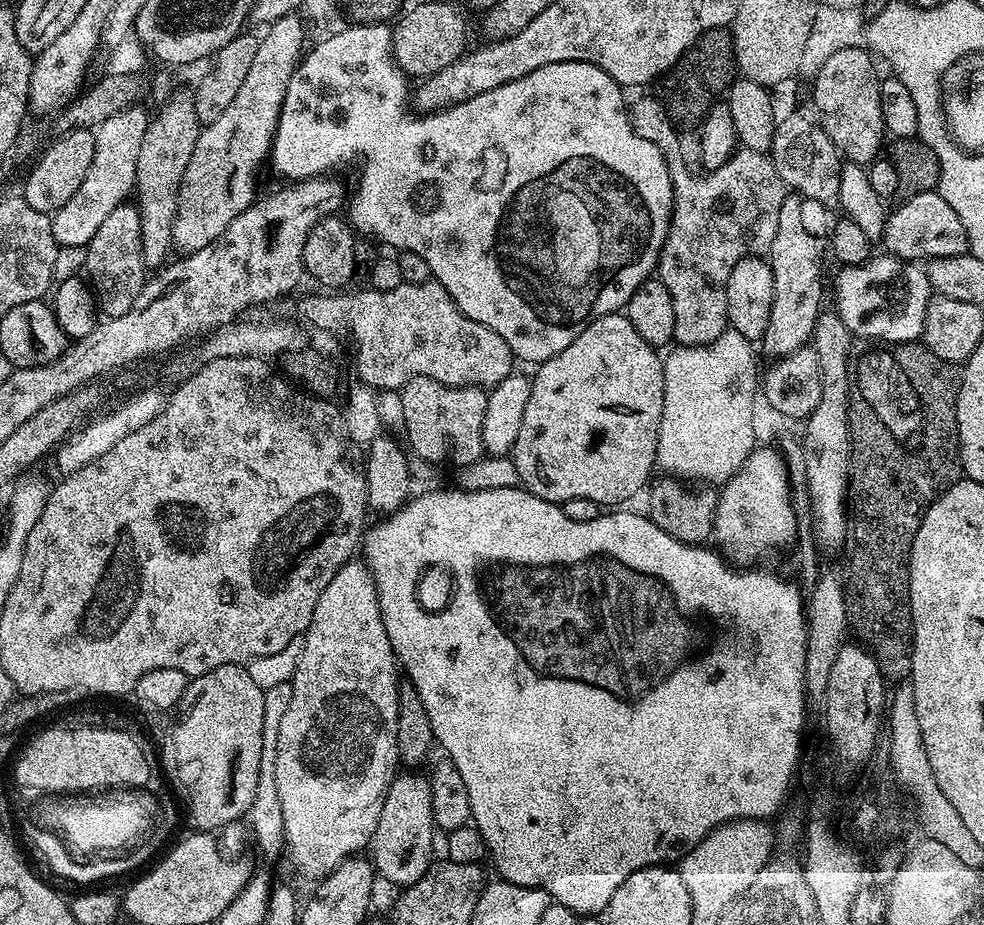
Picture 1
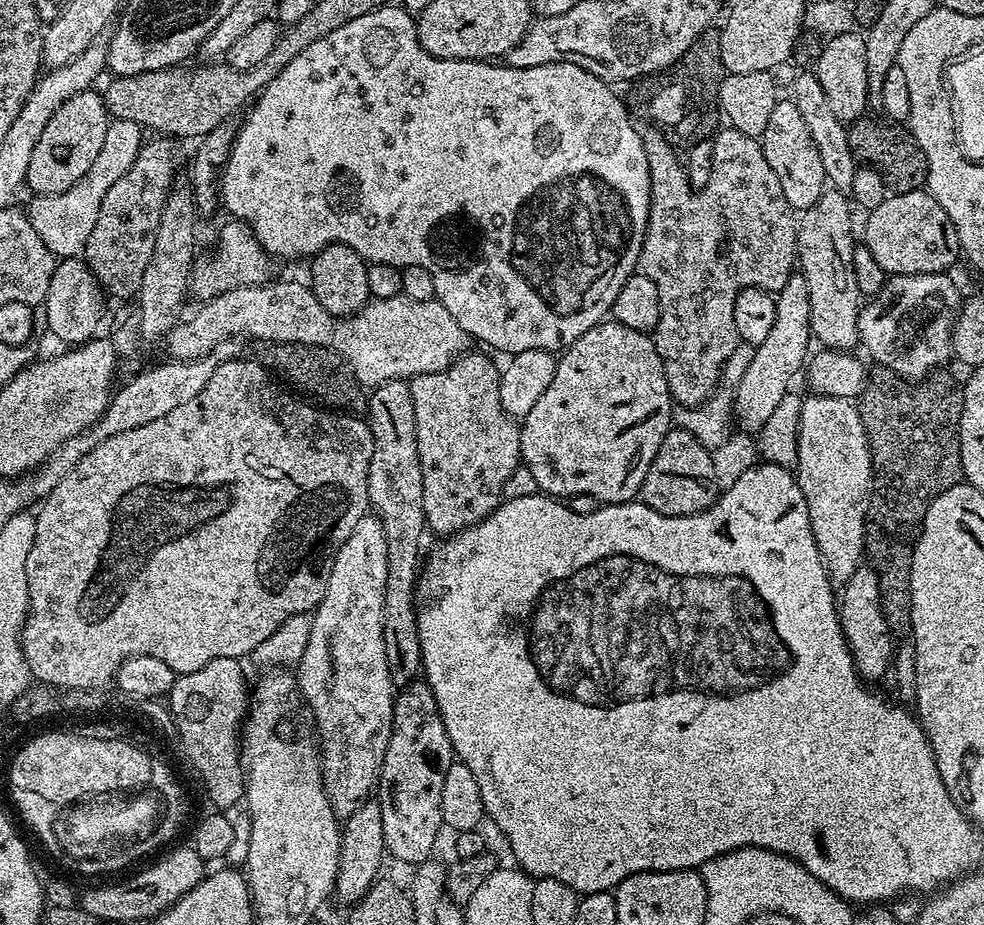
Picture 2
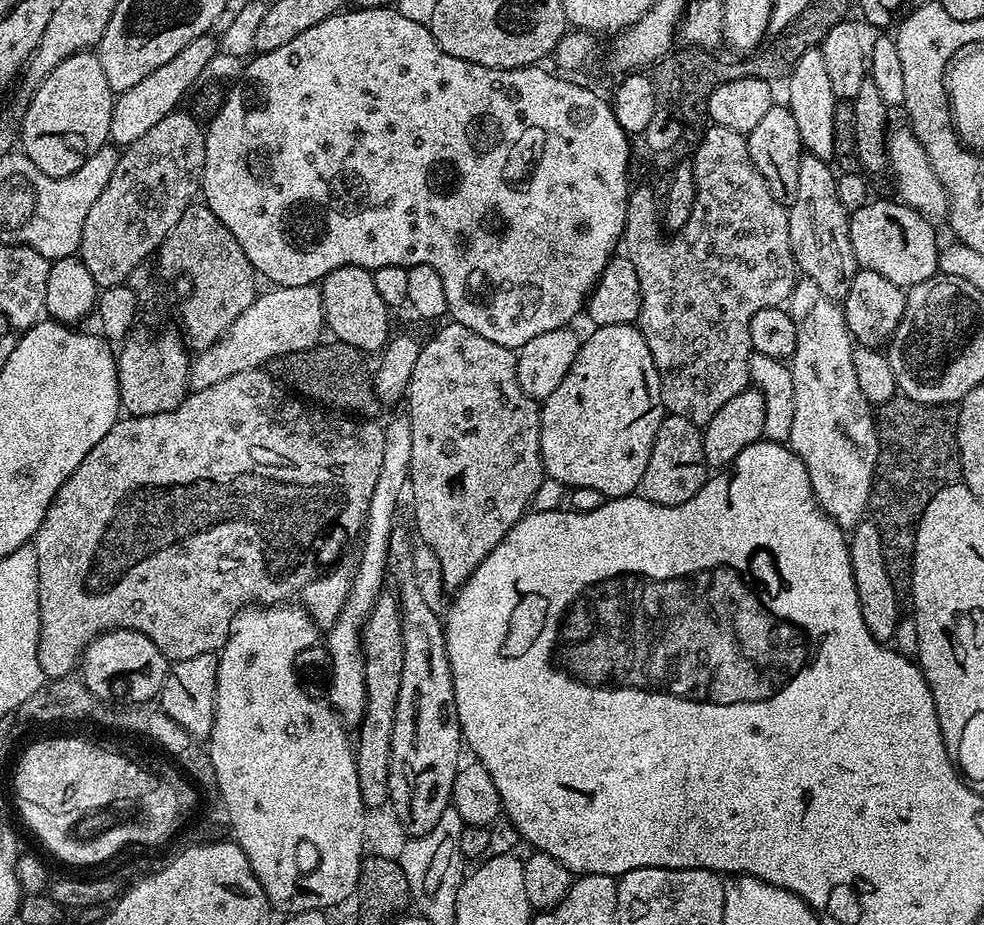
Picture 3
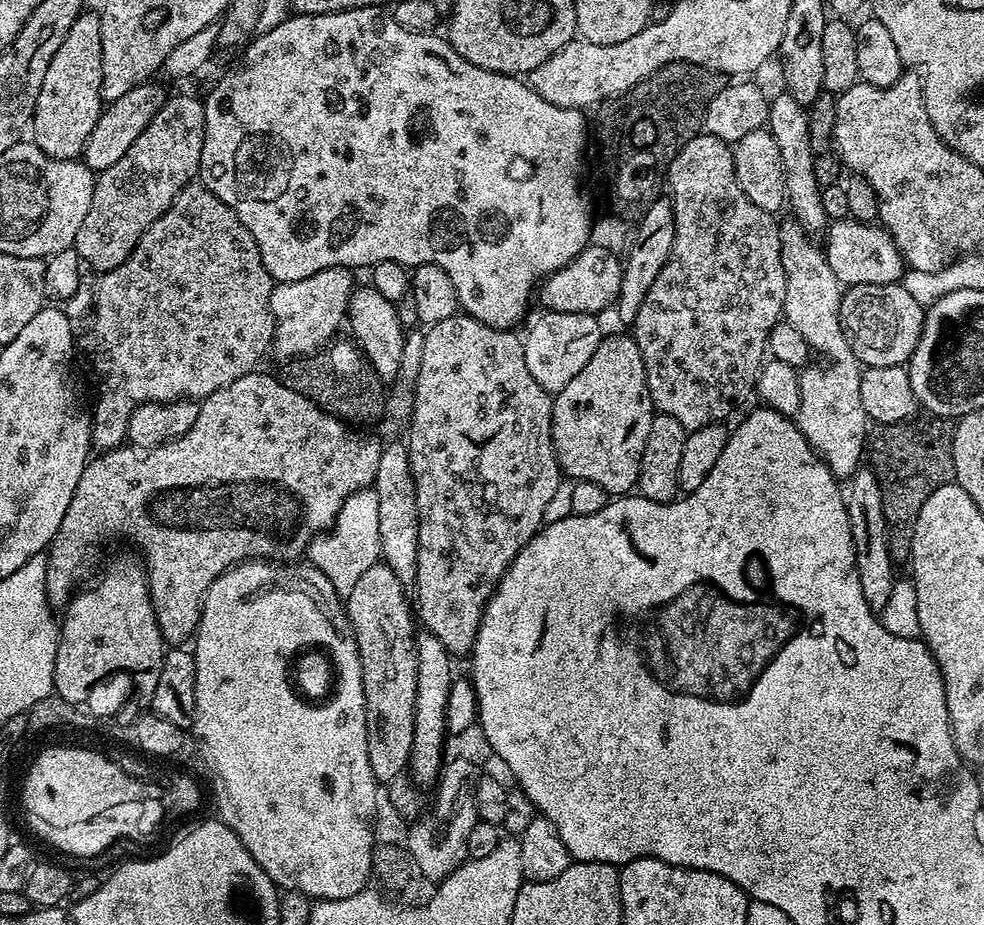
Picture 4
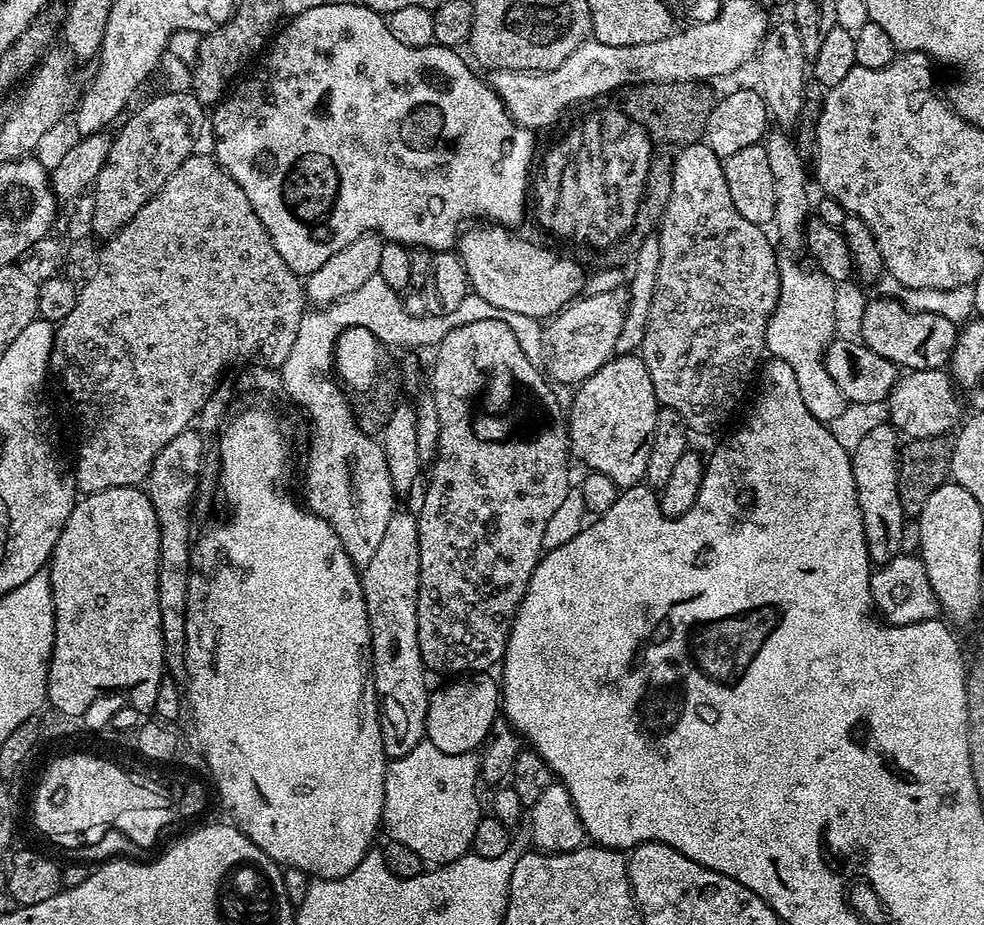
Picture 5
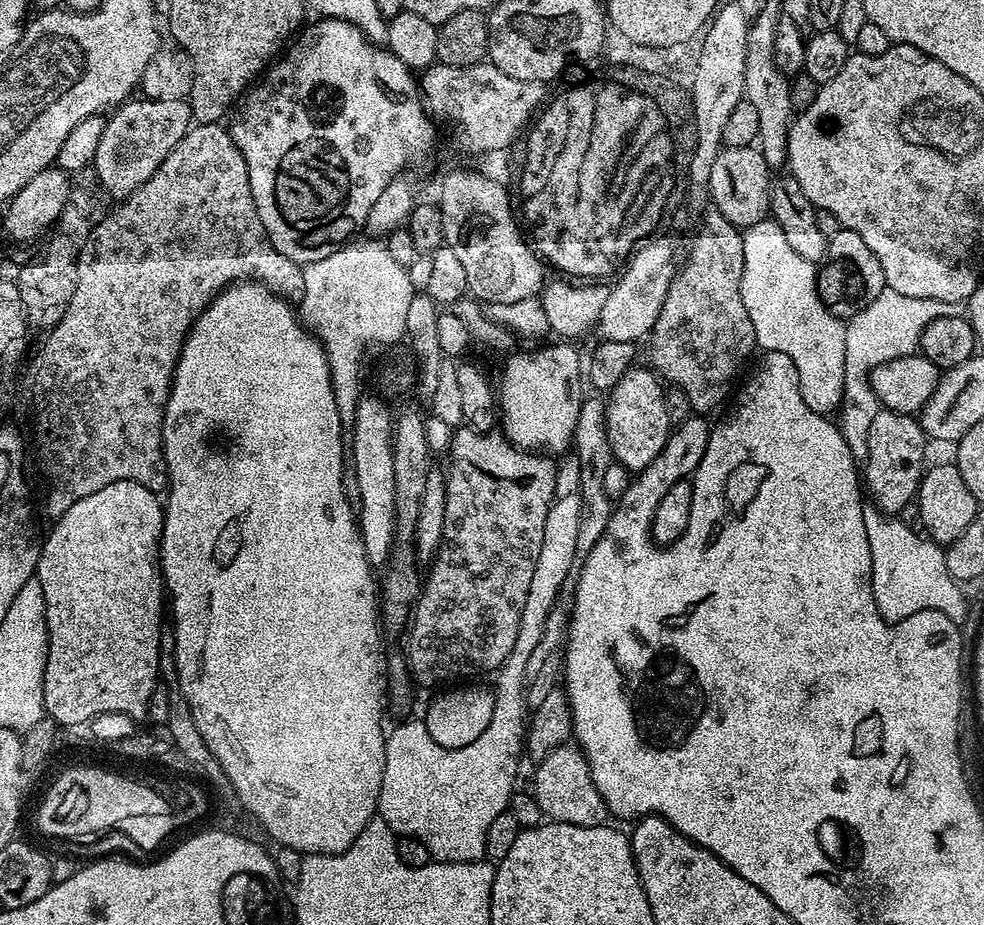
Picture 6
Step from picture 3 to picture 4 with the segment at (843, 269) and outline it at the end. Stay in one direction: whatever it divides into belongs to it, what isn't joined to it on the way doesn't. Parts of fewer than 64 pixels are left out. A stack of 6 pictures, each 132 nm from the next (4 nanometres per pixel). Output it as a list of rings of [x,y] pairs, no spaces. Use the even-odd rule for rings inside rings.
[[[780,90],[780,93],[774,95],[768,102],[768,123],[766,125],[768,132],[778,142],[778,154],[782,154],[782,170],[784,171],[784,190],[786,193],[786,204],[790,209],[791,215],[804,227],[805,232],[809,234],[823,233],[826,225],[829,223],[826,214],[822,210],[822,198],[820,197],[821,184],[814,178],[814,156],[810,146],[810,126],[808,125],[808,108],[799,104],[796,99],[786,90]]]

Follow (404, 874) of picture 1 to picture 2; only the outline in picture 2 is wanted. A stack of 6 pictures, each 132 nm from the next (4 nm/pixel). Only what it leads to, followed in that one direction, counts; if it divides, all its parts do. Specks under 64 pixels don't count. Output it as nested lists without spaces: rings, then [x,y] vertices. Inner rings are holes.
[[[417,678],[392,702],[392,729],[380,767],[378,799],[382,810],[382,834],[389,857],[419,866],[433,859],[432,847],[445,827],[442,818],[442,782],[454,762],[450,734],[442,722],[438,702],[430,686]]]

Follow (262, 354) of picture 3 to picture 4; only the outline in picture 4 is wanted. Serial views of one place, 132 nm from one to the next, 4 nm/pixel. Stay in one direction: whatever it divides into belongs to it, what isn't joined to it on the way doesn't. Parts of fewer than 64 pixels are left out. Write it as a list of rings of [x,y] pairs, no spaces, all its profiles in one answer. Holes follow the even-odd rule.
[[[327,268],[293,284],[277,283],[273,287],[270,306],[272,317],[276,319],[275,355],[303,358],[333,339],[331,336],[339,330],[340,323],[345,323],[348,315],[348,302],[354,287],[352,276],[351,268]]]

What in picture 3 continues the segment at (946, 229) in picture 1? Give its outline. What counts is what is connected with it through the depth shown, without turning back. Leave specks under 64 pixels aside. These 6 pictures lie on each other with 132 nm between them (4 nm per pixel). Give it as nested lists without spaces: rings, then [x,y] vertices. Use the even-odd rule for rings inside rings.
[[[895,199],[875,200],[863,204],[848,217],[848,237],[857,265],[882,274],[882,278],[890,278],[890,282],[905,290],[937,275],[941,245],[936,244],[933,221]]]

